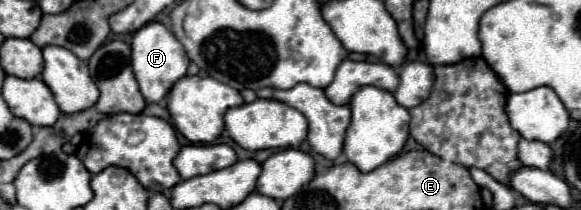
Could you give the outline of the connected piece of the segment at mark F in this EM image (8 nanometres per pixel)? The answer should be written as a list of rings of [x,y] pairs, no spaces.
[[[151,21],[133,33],[131,51],[133,51],[131,53],[131,67],[133,67],[139,89],[141,89],[147,103],[163,101],[165,95],[169,93],[169,89],[173,87],[173,83],[177,79],[185,77],[185,73],[187,73],[189,57],[185,55],[185,49],[181,47],[181,43],[177,43],[177,37],[173,35],[173,31],[159,21]]]

